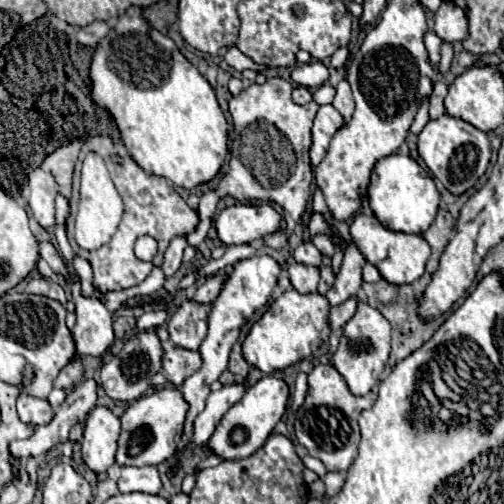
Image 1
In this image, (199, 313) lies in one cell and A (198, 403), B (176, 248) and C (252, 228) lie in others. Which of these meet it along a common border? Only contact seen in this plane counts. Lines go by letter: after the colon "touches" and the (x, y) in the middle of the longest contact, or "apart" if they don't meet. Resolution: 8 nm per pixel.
A: touches (206, 326)
B: apart
C: apart

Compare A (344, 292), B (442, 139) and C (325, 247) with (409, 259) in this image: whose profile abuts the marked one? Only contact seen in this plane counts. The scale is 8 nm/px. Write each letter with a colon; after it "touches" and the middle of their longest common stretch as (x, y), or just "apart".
A: touches (359, 251)
B: apart
C: apart

